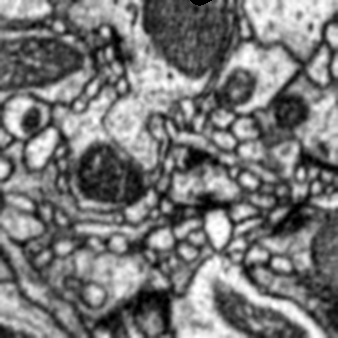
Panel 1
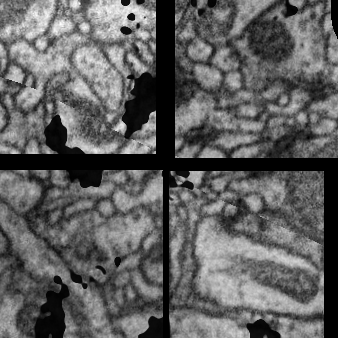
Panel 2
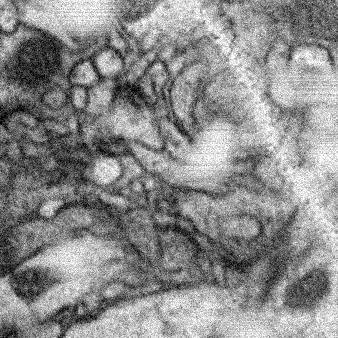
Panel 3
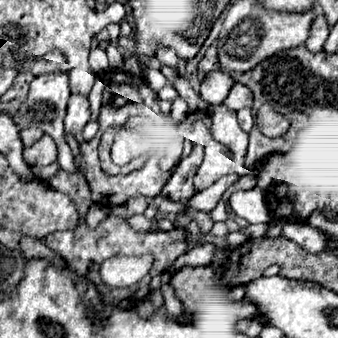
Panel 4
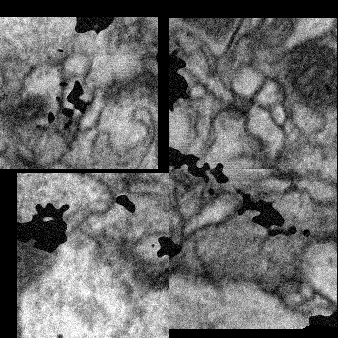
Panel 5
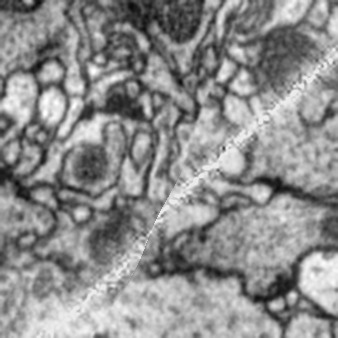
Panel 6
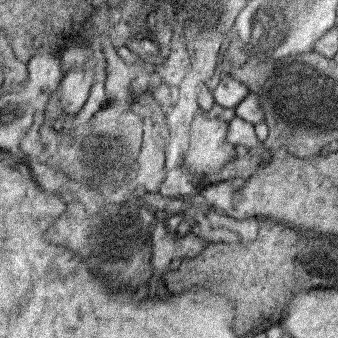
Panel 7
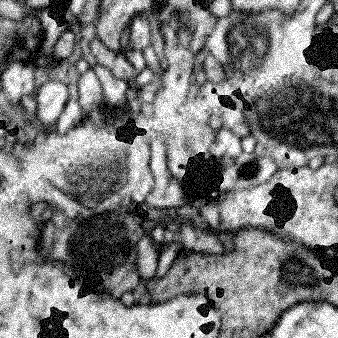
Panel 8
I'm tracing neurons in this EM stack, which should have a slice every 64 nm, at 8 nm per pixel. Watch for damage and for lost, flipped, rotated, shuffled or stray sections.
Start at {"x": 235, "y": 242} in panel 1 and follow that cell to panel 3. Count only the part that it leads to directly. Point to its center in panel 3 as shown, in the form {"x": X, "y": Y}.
{"x": 116, "y": 202}

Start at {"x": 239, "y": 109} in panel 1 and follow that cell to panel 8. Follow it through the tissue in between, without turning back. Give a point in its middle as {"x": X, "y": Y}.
{"x": 248, "y": 45}

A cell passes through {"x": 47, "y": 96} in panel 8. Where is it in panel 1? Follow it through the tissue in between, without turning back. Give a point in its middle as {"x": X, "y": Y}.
{"x": 40, "y": 151}

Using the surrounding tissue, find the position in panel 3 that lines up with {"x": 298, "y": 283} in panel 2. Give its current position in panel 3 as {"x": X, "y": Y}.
{"x": 34, "y": 283}

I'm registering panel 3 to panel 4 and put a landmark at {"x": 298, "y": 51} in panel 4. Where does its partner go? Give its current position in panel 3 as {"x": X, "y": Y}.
{"x": 24, "y": 32}

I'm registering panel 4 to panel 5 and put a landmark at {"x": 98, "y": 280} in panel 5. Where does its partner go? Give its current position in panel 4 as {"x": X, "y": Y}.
{"x": 63, "y": 300}

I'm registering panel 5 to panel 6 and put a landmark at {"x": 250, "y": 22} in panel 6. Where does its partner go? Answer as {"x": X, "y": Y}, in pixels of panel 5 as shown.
{"x": 275, "y": 35}

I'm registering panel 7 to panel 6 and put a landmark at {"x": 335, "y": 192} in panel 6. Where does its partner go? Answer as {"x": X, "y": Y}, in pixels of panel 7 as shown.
{"x": 324, "y": 231}

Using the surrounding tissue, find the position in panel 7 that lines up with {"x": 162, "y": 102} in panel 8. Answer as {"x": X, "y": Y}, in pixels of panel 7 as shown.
{"x": 188, "y": 82}

